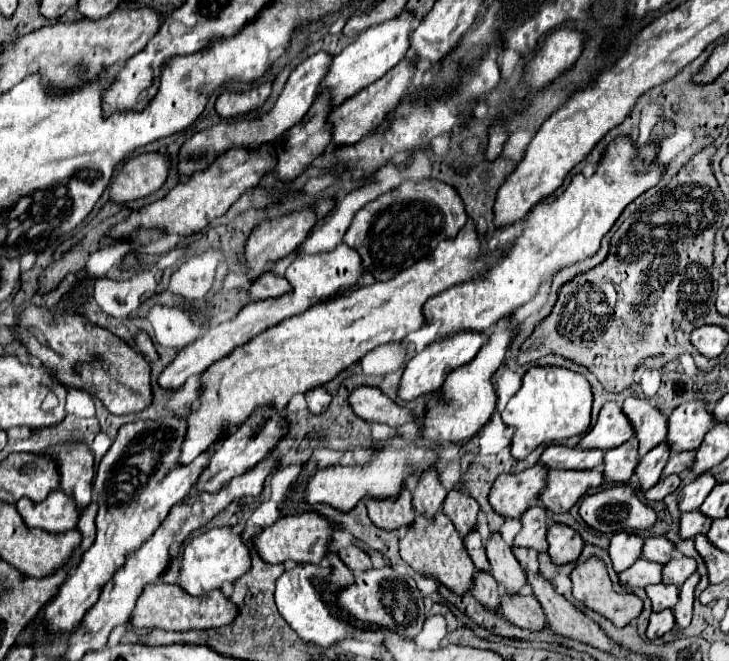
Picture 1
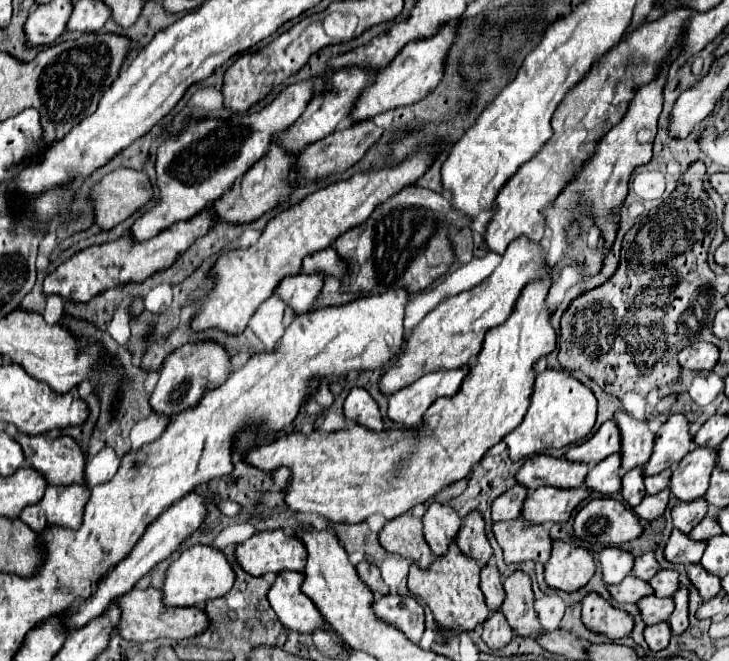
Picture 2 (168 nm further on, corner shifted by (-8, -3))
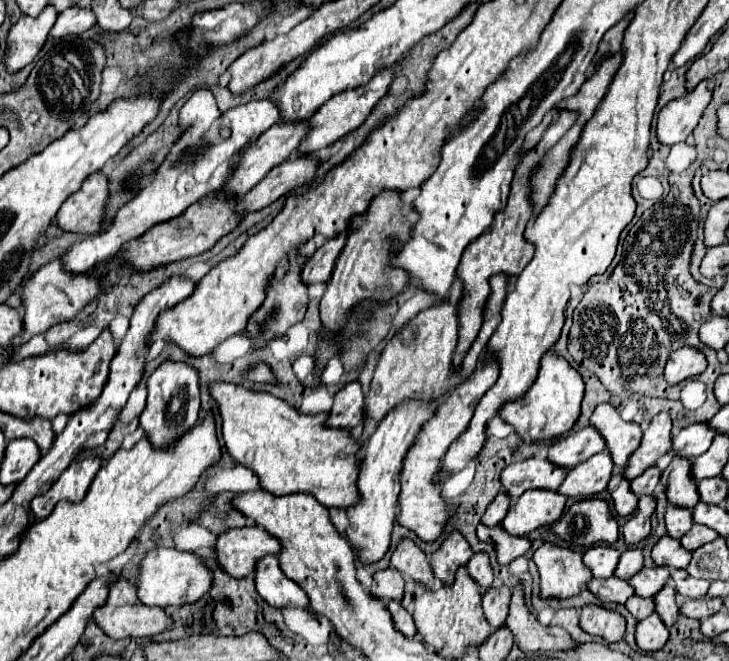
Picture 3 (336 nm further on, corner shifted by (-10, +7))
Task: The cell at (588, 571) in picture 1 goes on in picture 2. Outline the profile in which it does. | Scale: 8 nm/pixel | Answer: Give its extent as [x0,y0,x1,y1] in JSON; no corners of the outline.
[581,592,635,640]

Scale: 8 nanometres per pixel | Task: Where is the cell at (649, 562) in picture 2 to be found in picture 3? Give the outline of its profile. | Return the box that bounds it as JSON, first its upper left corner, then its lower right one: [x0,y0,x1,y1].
[615,548,643,580]

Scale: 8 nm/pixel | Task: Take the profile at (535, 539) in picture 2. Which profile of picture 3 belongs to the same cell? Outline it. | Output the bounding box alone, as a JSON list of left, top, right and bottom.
[477,524,531,564]

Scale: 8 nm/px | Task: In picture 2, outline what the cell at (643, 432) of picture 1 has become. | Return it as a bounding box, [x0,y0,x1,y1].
[613,410,655,474]

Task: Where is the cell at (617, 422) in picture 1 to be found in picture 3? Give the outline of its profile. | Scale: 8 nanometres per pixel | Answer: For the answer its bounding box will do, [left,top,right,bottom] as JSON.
[547,428,603,468]

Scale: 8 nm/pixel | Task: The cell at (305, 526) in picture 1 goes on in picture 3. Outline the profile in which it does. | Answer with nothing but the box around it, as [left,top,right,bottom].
[215,528,281,578]

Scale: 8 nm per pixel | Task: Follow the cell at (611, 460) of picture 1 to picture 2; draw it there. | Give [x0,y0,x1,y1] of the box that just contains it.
[585,452,621,494]

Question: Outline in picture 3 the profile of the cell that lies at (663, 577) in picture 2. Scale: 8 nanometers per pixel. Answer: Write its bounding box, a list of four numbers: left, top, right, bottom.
[627,566,669,598]

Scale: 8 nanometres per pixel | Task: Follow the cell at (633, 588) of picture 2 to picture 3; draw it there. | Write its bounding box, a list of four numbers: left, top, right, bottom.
[587,576,633,604]

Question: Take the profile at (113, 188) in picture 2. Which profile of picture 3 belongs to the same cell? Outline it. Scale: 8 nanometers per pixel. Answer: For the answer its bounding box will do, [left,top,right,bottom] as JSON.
[55,172,107,234]

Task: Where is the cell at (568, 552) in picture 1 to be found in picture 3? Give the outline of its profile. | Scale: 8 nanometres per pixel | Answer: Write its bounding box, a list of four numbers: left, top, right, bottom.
[533,542,593,600]

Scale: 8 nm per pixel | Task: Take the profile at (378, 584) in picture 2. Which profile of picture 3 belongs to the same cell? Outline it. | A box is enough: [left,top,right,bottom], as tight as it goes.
[371,568,403,600]

